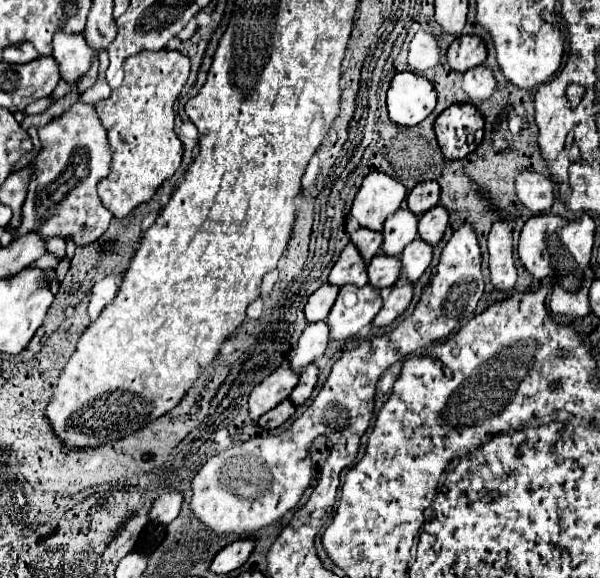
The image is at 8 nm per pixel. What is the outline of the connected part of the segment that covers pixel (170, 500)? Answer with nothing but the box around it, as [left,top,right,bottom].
[149,491,183,525]

